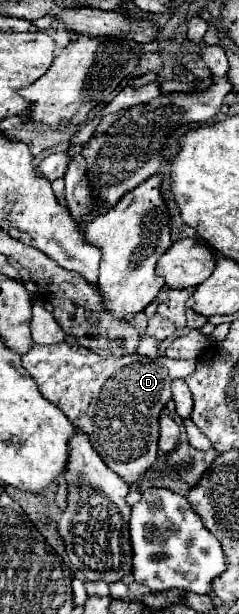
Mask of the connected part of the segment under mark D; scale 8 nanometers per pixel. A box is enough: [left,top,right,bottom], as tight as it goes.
[22,342,196,486]

